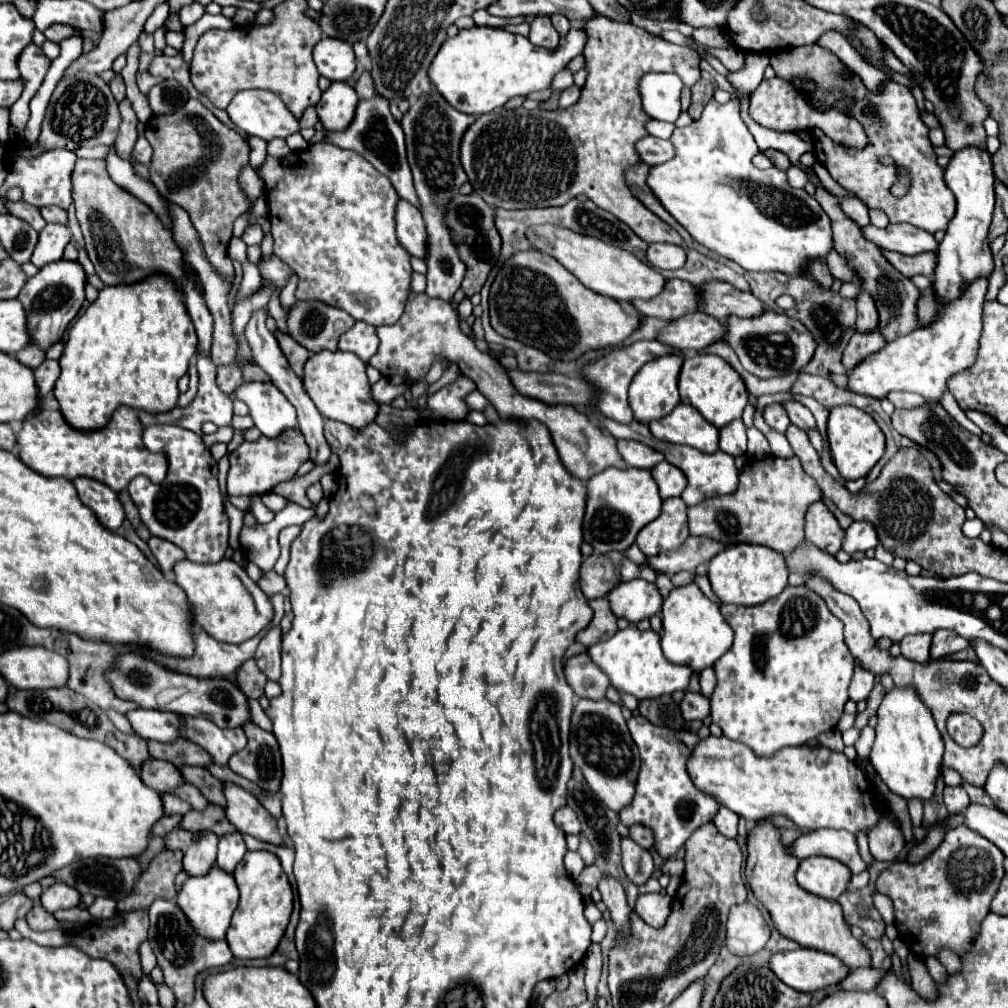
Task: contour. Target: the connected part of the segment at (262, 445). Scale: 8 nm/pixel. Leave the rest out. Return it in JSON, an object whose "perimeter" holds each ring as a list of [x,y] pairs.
{"perimeter":[[[294,431],[290,439],[268,439],[260,437],[254,443],[244,441],[236,451],[230,453],[230,471],[228,471],[228,495],[258,495],[268,493],[282,481],[288,481],[296,475],[298,467],[308,459],[308,447],[300,431]]]}

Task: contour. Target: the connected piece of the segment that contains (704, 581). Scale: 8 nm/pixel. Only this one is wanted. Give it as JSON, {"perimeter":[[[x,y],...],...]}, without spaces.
{"perimeter":[[[696,574],[695,583],[711,601],[715,602],[716,604],[720,604],[719,599],[716,597],[716,595],[712,591],[712,588],[707,576],[700,576]]]}

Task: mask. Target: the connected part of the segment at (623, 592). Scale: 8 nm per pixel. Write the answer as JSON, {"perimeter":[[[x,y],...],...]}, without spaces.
{"perimeter":[[[634,579],[626,583],[618,583],[610,595],[606,595],[610,609],[616,617],[628,619],[630,623],[638,623],[660,613],[662,595],[654,583],[646,583],[644,579]]]}

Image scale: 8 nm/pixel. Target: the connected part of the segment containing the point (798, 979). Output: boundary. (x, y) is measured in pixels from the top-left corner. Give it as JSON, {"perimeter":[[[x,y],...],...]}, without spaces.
{"perimeter":[[[806,947],[776,953],[770,959],[770,967],[786,985],[804,993],[828,989],[850,973],[838,957]]]}

